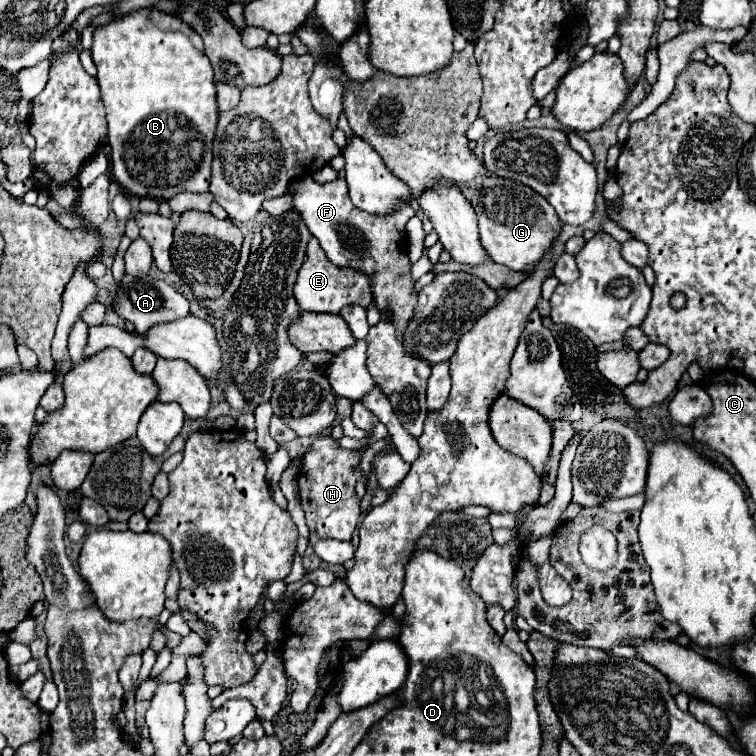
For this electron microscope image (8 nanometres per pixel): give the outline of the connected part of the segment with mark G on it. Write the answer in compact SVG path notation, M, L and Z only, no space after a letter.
M486 176L482 180L482 188L470 196L470 204L478 216L482 248L496 264L502 264L514 272L524 272L536 264L560 234L562 224L554 208L532 188L514 180Z

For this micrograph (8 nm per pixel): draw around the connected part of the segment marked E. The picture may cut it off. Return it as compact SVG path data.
M310 238L308 246L306 246L304 262L298 270L298 278L294 284L294 298L300 306L300 310L306 310L306 312L338 314L346 304L358 304L358 306L366 308L372 304L372 280L366 272L332 264L326 258L326 254L322 252L318 240Z

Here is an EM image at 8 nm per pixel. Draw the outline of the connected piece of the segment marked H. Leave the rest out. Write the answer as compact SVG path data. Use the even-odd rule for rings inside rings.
M330 436L314 440L312 450L304 456L298 474L300 502L310 530L320 538L350 540L360 518L360 502L366 494L366 474L360 470L360 456L354 450L338 448Z

